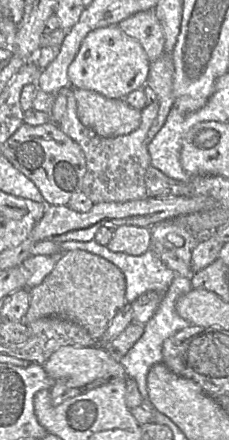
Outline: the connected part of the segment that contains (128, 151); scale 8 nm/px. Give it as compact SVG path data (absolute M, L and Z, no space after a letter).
M68 89L66 110L58 125L83 151L86 160L86 172L83 176L81 191L94 204L100 202L126 202L148 198L144 181L146 170L151 166L147 133L157 117L158 110L158 101L147 103L141 109L141 123L135 131L118 137L102 137L84 126L79 120L77 102L73 90Z

